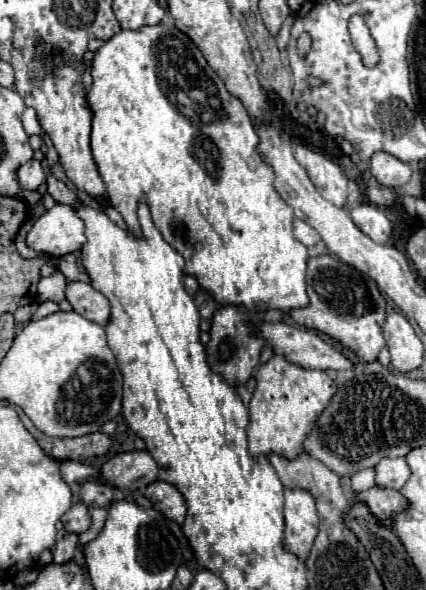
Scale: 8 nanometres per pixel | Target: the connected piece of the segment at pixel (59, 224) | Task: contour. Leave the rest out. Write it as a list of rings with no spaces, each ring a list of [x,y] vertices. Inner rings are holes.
[[[56,203],[52,209],[44,211],[26,235],[26,245],[30,249],[54,257],[76,253],[84,243],[84,221],[70,205],[62,203]]]

